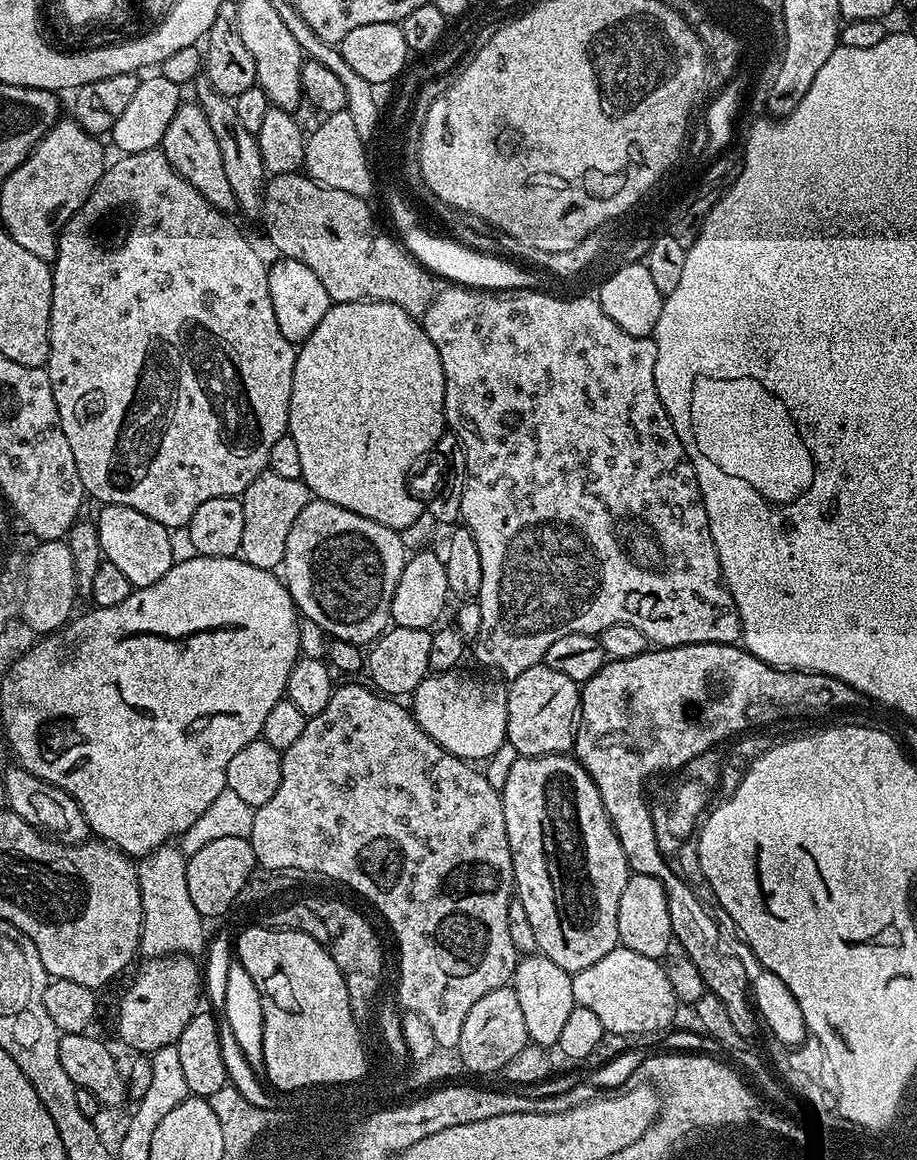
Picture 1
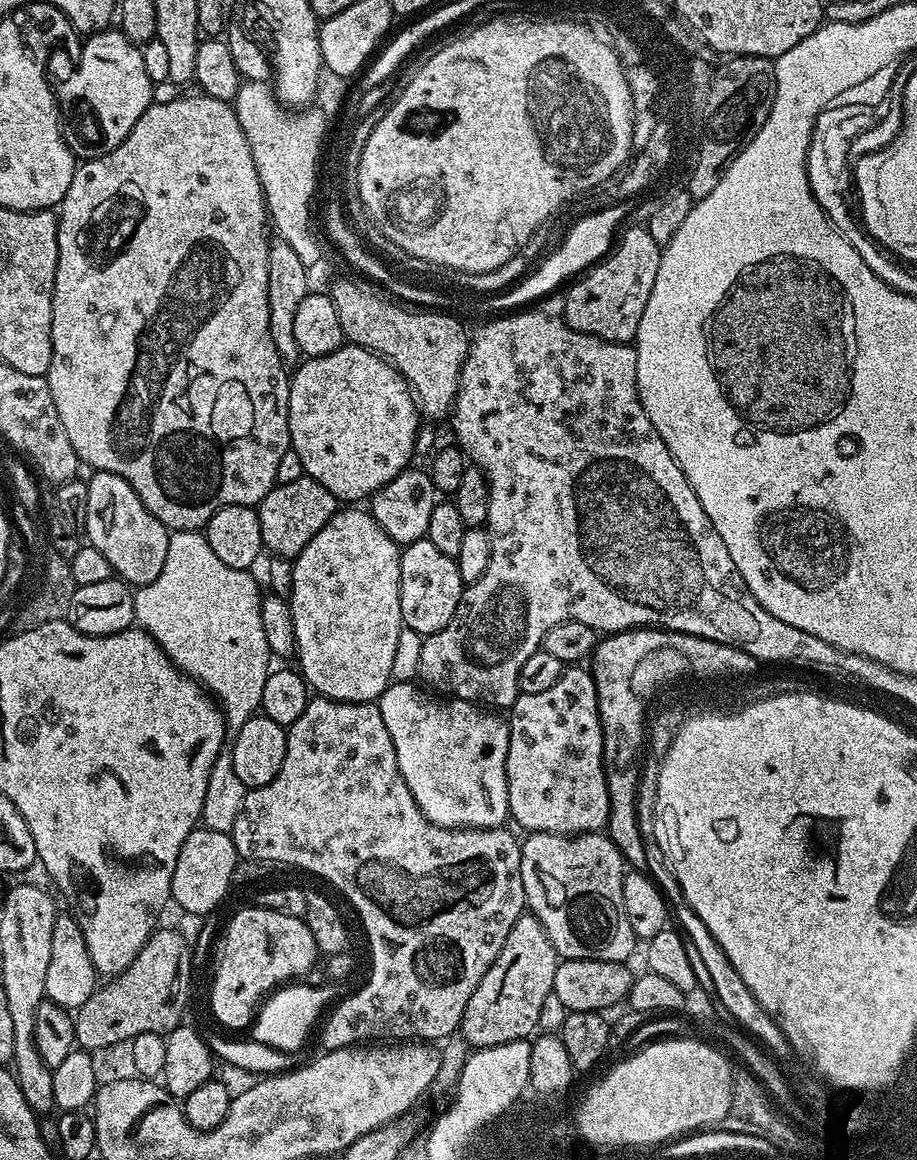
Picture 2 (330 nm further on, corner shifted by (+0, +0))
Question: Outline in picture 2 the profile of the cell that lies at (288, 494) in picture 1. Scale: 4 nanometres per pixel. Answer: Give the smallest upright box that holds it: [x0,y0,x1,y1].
[256,475,338,558]

